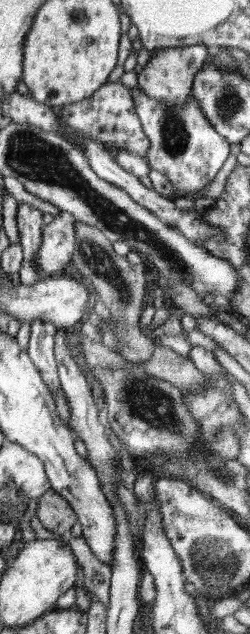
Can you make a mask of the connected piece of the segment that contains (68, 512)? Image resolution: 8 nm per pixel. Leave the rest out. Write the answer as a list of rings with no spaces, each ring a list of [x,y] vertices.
[[[50,488],[41,496],[38,518],[46,530],[68,536],[77,521],[77,513],[65,497]]]

